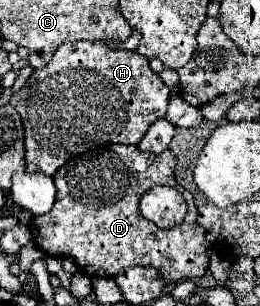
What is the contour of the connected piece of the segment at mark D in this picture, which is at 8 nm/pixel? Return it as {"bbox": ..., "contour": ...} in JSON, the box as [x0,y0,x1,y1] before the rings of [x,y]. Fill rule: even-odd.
{"bbox":[29,145,213,283],"contour":[[[111,145],[111,147],[103,149],[103,151],[87,153],[87,155],[81,155],[81,157],[71,159],[71,161],[65,163],[65,165],[55,173],[55,177],[53,177],[53,179],[55,179],[55,187],[57,187],[57,199],[55,199],[53,209],[51,209],[47,215],[33,217],[33,221],[31,221],[31,225],[29,225],[31,235],[33,235],[33,243],[35,243],[43,253],[47,253],[47,255],[53,255],[53,257],[71,257],[71,259],[77,263],[79,271],[85,273],[85,275],[89,275],[89,277],[115,277],[115,275],[119,275],[121,271],[125,271],[127,267],[143,265],[143,267],[155,267],[155,269],[159,269],[161,275],[163,275],[163,279],[165,279],[165,283],[179,283],[179,281],[183,281],[183,279],[197,281],[199,277],[203,277],[203,273],[205,273],[207,267],[209,267],[209,257],[211,257],[211,253],[213,253],[213,247],[205,241],[205,229],[197,223],[197,207],[195,207],[195,203],[193,203],[193,195],[191,195],[187,189],[183,189],[183,187],[175,181],[175,177],[173,177],[175,163],[177,163],[177,159],[173,157],[171,151],[163,151],[161,155],[153,157],[153,155],[145,155],[145,153],[139,151],[139,147],[135,147],[135,145]],[[153,185],[169,185],[169,187],[175,187],[175,189],[185,197],[187,207],[189,207],[189,215],[187,215],[187,219],[181,223],[181,227],[159,229],[155,223],[151,223],[149,219],[145,219],[145,217],[141,215],[141,211],[139,211],[139,199],[141,199]]]}

